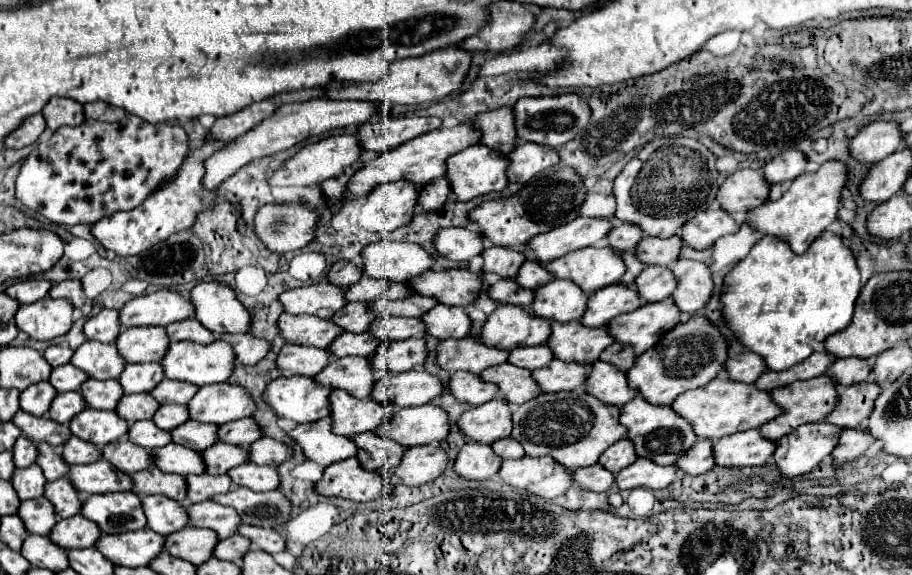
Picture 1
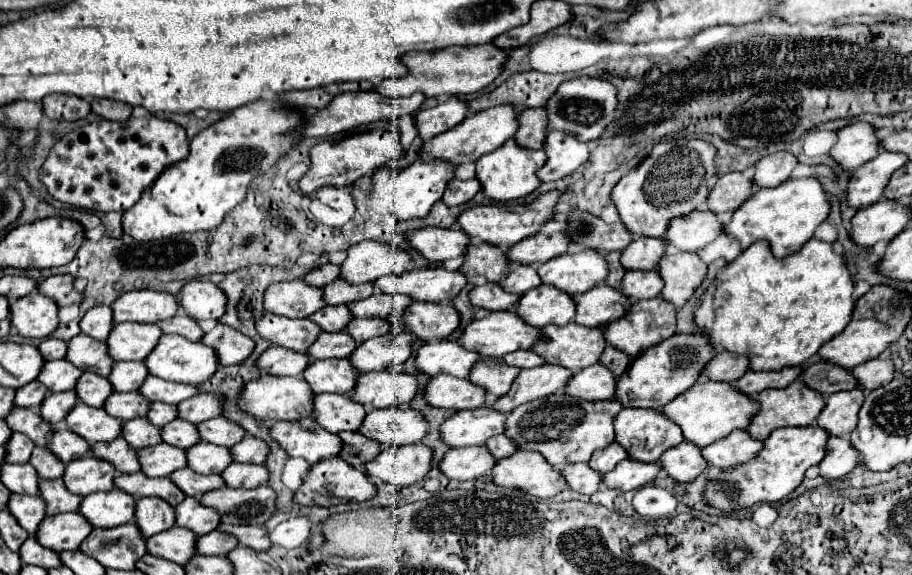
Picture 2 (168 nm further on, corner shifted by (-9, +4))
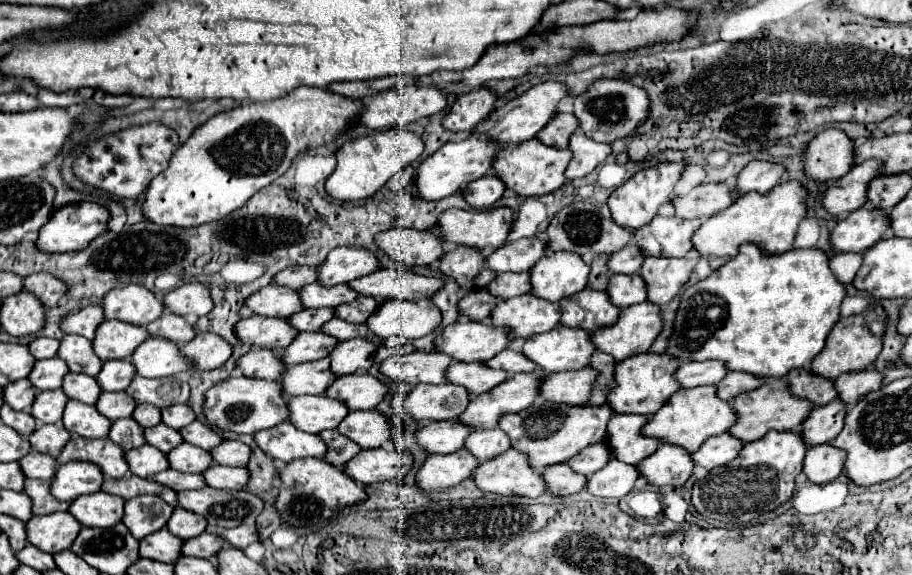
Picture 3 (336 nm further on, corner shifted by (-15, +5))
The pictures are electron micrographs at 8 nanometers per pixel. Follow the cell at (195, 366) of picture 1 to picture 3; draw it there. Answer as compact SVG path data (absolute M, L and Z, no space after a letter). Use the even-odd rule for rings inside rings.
M147 338L147 342L135 350L131 362L137 368L137 376L145 378L163 378L193 370L191 358L167 338Z

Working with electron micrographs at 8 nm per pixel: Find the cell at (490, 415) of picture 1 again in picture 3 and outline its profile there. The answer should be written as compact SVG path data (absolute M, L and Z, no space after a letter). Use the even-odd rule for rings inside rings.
M461 420L427 422L417 430L417 440L429 454L451 454L465 446L465 440L473 430L477 428L467 426Z

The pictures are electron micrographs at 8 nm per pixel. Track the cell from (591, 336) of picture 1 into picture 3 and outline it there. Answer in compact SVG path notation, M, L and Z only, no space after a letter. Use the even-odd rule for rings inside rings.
M563 324L555 330L531 336L523 346L523 354L531 358L545 374L581 370L589 366L593 352L595 344L591 340L591 332Z

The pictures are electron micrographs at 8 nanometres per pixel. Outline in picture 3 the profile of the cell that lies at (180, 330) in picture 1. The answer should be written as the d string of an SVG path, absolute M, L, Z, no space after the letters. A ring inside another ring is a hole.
M165 312L163 318L147 324L145 328L149 330L151 336L173 340L179 346L185 346L187 342L191 342L191 338L195 338L197 334L191 324L187 324L179 314L173 314L173 312Z

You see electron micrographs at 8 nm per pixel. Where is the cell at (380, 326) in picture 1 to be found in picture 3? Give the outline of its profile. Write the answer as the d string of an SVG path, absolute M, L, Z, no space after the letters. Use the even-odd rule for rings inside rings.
M335 318L327 322L327 326L323 326L323 332L335 336L337 340L351 340L351 338L365 338L369 328L365 324L351 324L341 318Z

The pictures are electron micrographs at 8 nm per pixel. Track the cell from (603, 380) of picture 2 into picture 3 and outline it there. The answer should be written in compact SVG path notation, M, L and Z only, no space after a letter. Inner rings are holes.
M587 366L587 370L547 374L541 384L541 394L553 402L583 406L589 402L597 378L599 372L591 366Z

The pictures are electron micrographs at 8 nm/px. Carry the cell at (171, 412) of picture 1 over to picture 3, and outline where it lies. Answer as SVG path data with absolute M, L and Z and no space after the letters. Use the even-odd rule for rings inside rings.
M139 404L135 408L135 414L133 418L145 426L145 428L151 428L151 426L157 426L161 422L161 408L155 408L151 404Z

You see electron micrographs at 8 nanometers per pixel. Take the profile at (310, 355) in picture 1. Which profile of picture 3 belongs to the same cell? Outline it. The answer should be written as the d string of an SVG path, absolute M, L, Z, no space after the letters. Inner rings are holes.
M253 348L243 358L237 360L237 366L243 370L245 376L265 378L265 380L279 380L283 376L283 370L287 370L279 354L267 348L257 348L257 350Z

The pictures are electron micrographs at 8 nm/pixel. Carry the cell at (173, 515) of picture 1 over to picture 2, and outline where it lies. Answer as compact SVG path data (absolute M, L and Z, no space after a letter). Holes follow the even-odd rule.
M153 497L137 499L133 523L137 523L137 527L141 529L141 535L149 539L175 525L175 511L163 499L153 499Z

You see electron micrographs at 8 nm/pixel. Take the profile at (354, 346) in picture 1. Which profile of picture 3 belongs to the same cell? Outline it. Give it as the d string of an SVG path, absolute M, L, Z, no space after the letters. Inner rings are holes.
M323 332L299 334L299 338L295 338L295 342L291 342L291 346L285 350L283 362L287 366L295 366L301 362L327 358L331 354L331 350L335 350L337 344L339 344L337 338L323 334Z

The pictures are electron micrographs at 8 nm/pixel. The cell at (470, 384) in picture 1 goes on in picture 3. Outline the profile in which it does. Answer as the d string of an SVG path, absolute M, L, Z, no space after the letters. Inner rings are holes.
M417 384L409 394L395 392L395 404L415 420L455 420L471 402L469 392L457 384Z

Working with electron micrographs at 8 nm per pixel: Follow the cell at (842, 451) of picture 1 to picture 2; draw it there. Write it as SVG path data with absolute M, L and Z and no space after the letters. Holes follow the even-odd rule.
M829 437L825 447L825 457L819 463L819 475L825 479L841 479L857 467L857 451L851 447L849 439Z

